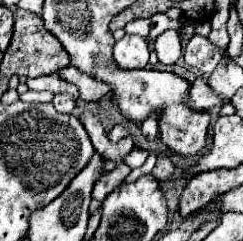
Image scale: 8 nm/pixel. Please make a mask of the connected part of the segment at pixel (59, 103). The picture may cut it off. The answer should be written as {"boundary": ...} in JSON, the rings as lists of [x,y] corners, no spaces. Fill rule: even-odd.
{"boundary":[[[57,94],[55,100],[53,100],[53,106],[55,106],[59,112],[71,114],[73,108],[75,108],[75,98],[69,96],[69,94]]]}

